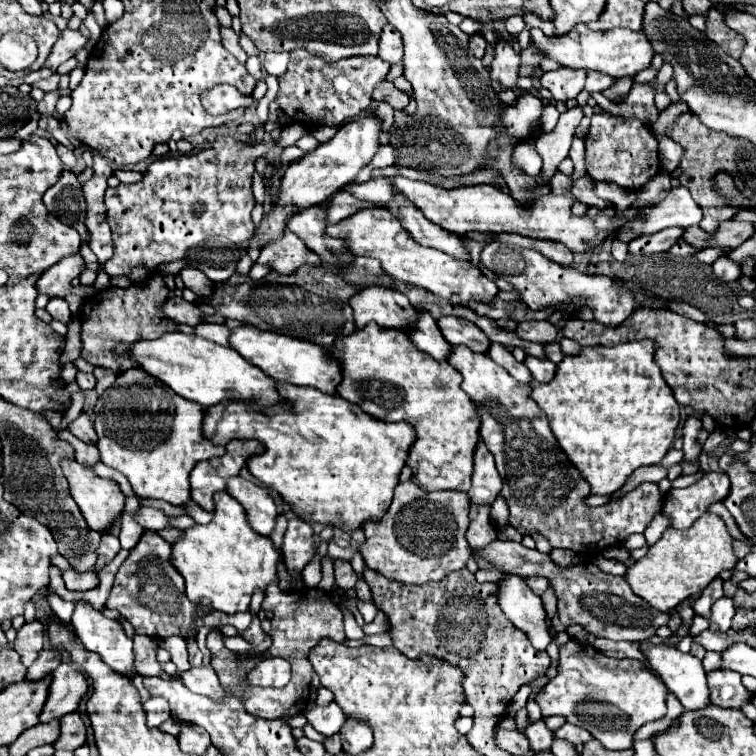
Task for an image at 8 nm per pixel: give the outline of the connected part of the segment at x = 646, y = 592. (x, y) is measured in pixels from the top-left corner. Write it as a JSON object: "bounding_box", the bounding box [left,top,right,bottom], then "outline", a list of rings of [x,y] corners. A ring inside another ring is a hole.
{"bounding_box":[625,512,737,612],"outline":[[[707,512],[699,516],[687,530],[667,528],[661,540],[649,546],[647,554],[627,570],[625,580],[647,604],[667,612],[689,596],[701,594],[719,572],[733,570],[735,564],[737,556],[733,552],[733,536],[729,534],[721,516]]]}

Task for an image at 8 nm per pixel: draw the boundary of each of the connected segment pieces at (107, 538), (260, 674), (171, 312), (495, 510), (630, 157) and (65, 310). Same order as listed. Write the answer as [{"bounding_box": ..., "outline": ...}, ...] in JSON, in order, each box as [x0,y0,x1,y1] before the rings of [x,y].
[{"bounding_box":[93,534,121,574],"outline":[[[103,534],[103,536],[101,536],[101,542],[99,542],[97,562],[95,562],[95,570],[93,570],[93,572],[99,574],[99,570],[103,570],[103,566],[109,564],[109,562],[117,556],[119,550],[121,550],[121,546],[119,546],[117,536],[113,536],[113,534]]]},{"bounding_box":[247,658,291,688],"outline":[[[263,658],[247,676],[249,686],[268,683],[268,686],[281,688],[288,684],[291,666],[285,658]]]},{"bounding_box":[161,296,203,326],"outline":[[[177,296],[167,298],[167,302],[163,302],[161,310],[163,310],[165,318],[179,322],[179,324],[187,324],[187,326],[197,326],[197,324],[201,324],[201,318],[203,318],[203,312],[193,302],[187,302],[185,298],[177,298]]]},{"bounding_box":[491,496,509,526],"outline":[[[497,496],[495,502],[491,504],[491,518],[497,526],[505,526],[509,520],[509,506],[503,496]]]},{"bounding_box":[585,112,659,192],"outline":[[[609,112],[595,114],[585,136],[587,174],[597,182],[613,182],[621,188],[637,192],[659,172],[657,144],[659,142],[651,128],[637,118],[621,120]]]},{"bounding_box":[47,298,71,324],"outline":[[[51,298],[49,304],[47,304],[47,312],[51,314],[53,320],[59,320],[63,324],[69,324],[69,318],[71,318],[71,312],[69,312],[69,306],[63,298]]]}]

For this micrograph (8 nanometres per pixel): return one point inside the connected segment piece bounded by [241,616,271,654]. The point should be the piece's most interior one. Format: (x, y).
(254, 634)

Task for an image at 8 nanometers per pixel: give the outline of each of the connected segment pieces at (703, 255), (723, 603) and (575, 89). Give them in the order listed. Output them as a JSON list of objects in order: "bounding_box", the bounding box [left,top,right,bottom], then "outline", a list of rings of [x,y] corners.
[{"bounding_box":[693,248,729,264],"outline":[[[703,248],[703,250],[697,250],[693,254],[693,258],[699,260],[699,262],[703,262],[703,264],[713,264],[719,256],[723,256],[727,252],[729,252],[729,248]]]},{"bounding_box":[711,598,735,632],"outline":[[[719,598],[713,608],[711,608],[711,630],[717,630],[717,632],[727,632],[731,628],[731,622],[733,622],[733,616],[735,616],[735,604],[733,604],[733,598]]]},{"bounding_box":[539,68,585,100],"outline":[[[559,68],[553,72],[545,72],[539,78],[541,86],[551,92],[555,100],[569,100],[575,98],[585,84],[585,70],[571,70],[571,68]]]}]

